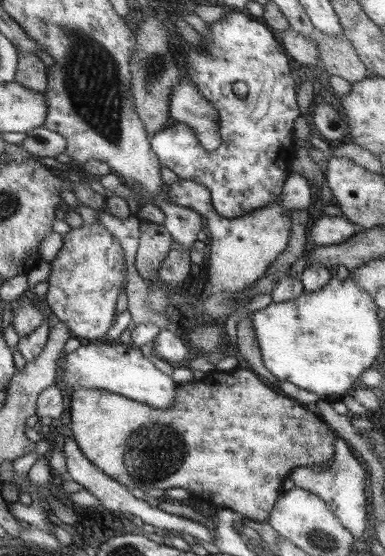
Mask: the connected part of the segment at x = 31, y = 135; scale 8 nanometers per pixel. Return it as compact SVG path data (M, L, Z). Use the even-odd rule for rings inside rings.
M44 126L25 130L25 133L27 138L21 142L21 145L29 153L33 153L38 157L49 156L51 158L56 158L57 155L65 153L67 139L59 133L53 132Z

